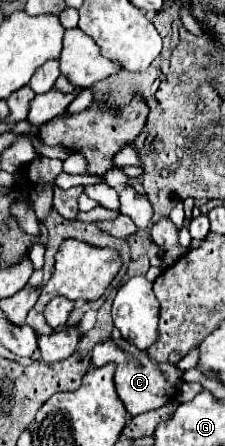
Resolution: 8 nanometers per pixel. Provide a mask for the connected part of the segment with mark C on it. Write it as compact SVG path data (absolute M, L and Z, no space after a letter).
M106 339L106 341L98 343L92 351L92 363L96 367L102 367L110 361L114 361L118 365L116 373L114 373L114 383L116 383L118 397L122 399L122 403L130 415L140 415L140 413L146 413L146 411L166 405L168 401L172 401L172 397L180 391L180 387L184 383L182 381L184 371L178 369L176 365L156 363L148 357L146 351L134 349L132 345L130 345L130 349L124 349L114 339Z

